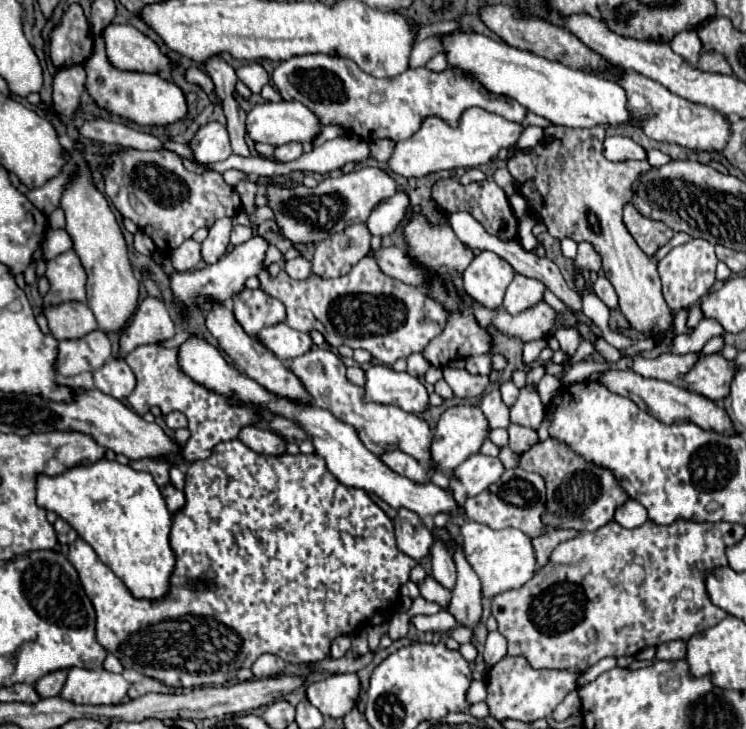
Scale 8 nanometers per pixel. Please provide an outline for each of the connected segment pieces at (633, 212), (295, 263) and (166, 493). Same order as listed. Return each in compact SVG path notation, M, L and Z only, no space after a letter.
M626 204L624 208L624 224L646 254L652 254L656 248L664 246L674 236L670 228L666 228L662 222L644 218L632 204Z
M298 256L298 258L294 258L294 260L288 260L288 262L284 264L284 270L286 270L286 274L288 274L290 278L294 278L294 280L306 280L306 278L312 276L312 264L310 264L310 260L306 260L304 256Z
M168 484L166 488L162 488L162 496L164 496L164 500L166 500L166 506L168 506L170 514L176 514L176 512L182 510L184 504L186 504L184 492L182 492L182 490L176 490L172 484Z

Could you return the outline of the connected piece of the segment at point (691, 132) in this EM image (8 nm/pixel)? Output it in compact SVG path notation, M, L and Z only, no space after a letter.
M614 64L602 68L600 72L594 72L594 74L604 78L604 80L612 80L624 88L626 98L628 98L630 118L632 118L632 122L636 122L636 126L648 138L658 140L658 142L674 142L674 144L694 148L694 150L720 152L724 148L728 134L730 134L730 128L726 124L726 118L720 112L714 112L712 108L682 100L680 96L674 96L662 84L658 84L658 82L638 74L638 72L622 70Z

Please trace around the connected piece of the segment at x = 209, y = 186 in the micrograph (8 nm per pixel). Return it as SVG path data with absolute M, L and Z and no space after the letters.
M120 150L106 158L104 170L106 190L114 190L110 200L124 218L130 218L142 232L146 232L156 248L170 254L198 228L210 228L222 216L234 216L240 210L238 192L228 186L218 172L192 174L182 166L176 152L142 152Z

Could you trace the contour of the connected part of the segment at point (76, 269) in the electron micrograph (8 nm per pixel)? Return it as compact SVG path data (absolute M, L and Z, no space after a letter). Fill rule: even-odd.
M74 250L50 260L46 278L50 280L50 292L44 296L44 304L60 304L70 300L86 302L86 270Z

